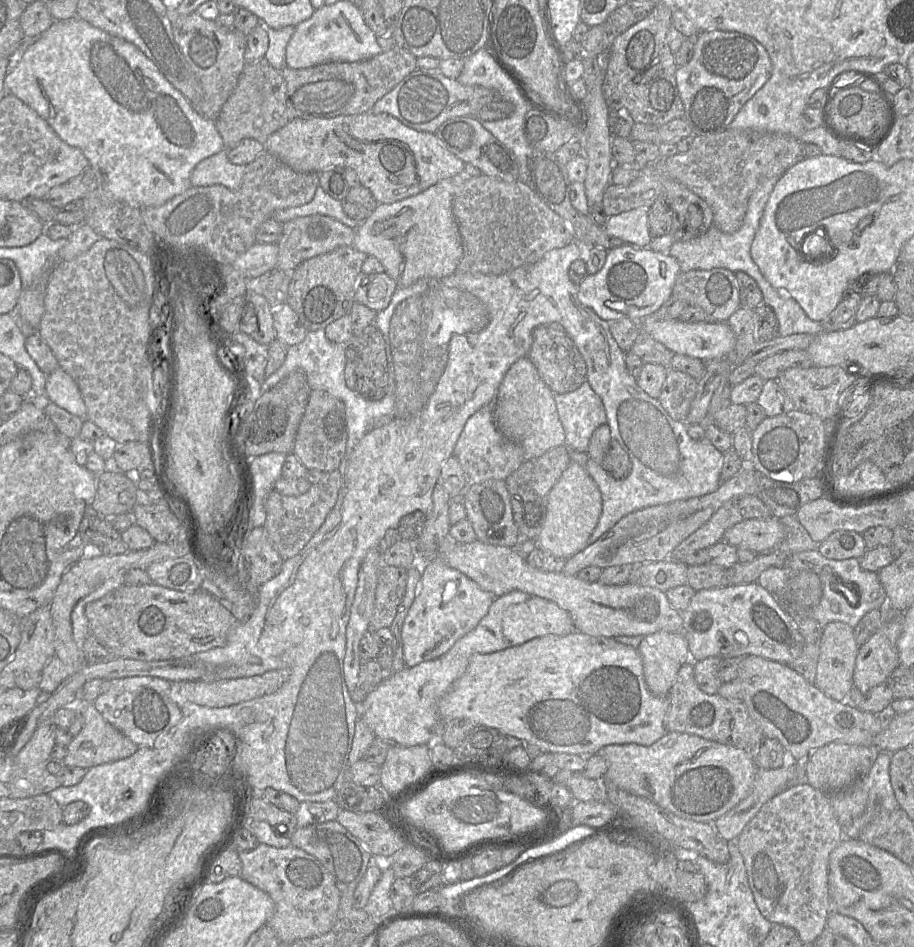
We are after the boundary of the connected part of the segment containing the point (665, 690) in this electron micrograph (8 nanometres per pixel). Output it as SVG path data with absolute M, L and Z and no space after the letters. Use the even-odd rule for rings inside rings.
M659 631L644 636L637 648L643 662L644 678L648 689L658 697L668 697L681 666L690 660L688 643L682 633Z

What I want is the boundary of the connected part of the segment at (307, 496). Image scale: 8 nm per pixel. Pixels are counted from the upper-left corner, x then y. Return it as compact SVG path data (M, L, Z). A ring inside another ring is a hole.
M338 470L324 474L323 479L299 496L285 496L272 490L265 500L264 528L271 544L285 561L297 555L320 529L338 499L341 475Z

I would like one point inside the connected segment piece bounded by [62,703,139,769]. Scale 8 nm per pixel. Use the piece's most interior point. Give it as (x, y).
(98, 742)

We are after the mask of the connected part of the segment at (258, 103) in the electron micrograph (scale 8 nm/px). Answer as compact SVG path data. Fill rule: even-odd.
M264 57L253 64L246 64L234 91L214 122L227 150L246 138L264 144L271 134L289 122L287 86L281 71L274 69Z

